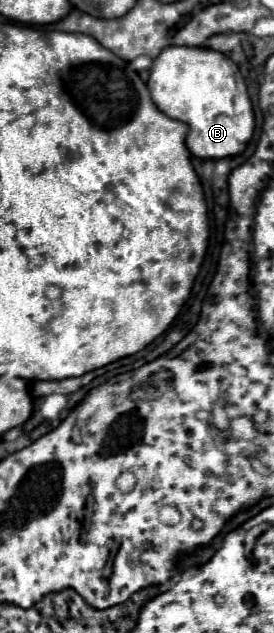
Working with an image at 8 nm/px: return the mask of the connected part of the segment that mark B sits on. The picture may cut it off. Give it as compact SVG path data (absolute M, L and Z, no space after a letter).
M165 47L153 61L147 81L153 103L171 119L183 121L189 131L185 145L199 159L223 159L245 151L255 115L239 67L219 51L205 47Z

